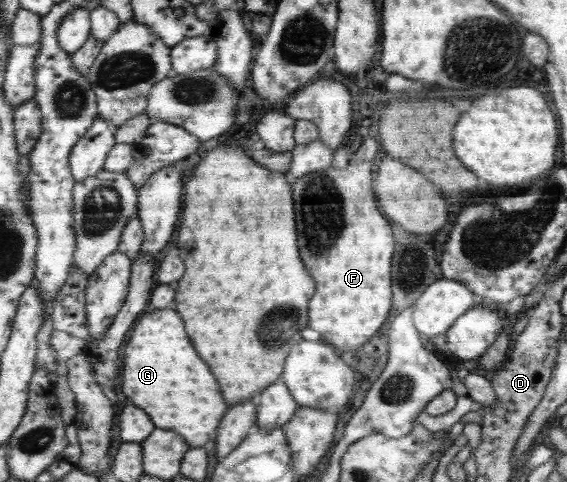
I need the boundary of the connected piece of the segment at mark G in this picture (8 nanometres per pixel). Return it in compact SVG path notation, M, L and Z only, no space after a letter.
M155 310L138 320L133 328L133 338L130 338L126 346L122 390L126 393L127 401L133 400L133 405L144 409L156 428L172 429L181 434L190 448L203 446L209 441L215 442L219 436L220 423L229 409L228 404L223 402L219 384L209 366L197 356L189 336L185 334L181 316L175 310Z

